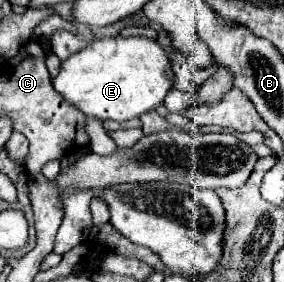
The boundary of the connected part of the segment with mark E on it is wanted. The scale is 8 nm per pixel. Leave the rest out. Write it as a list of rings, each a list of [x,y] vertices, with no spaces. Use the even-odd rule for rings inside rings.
[[[104,37],[94,39],[88,47],[62,61],[52,87],[88,117],[128,121],[162,103],[172,89],[172,79],[170,59],[156,41],[146,37]]]

